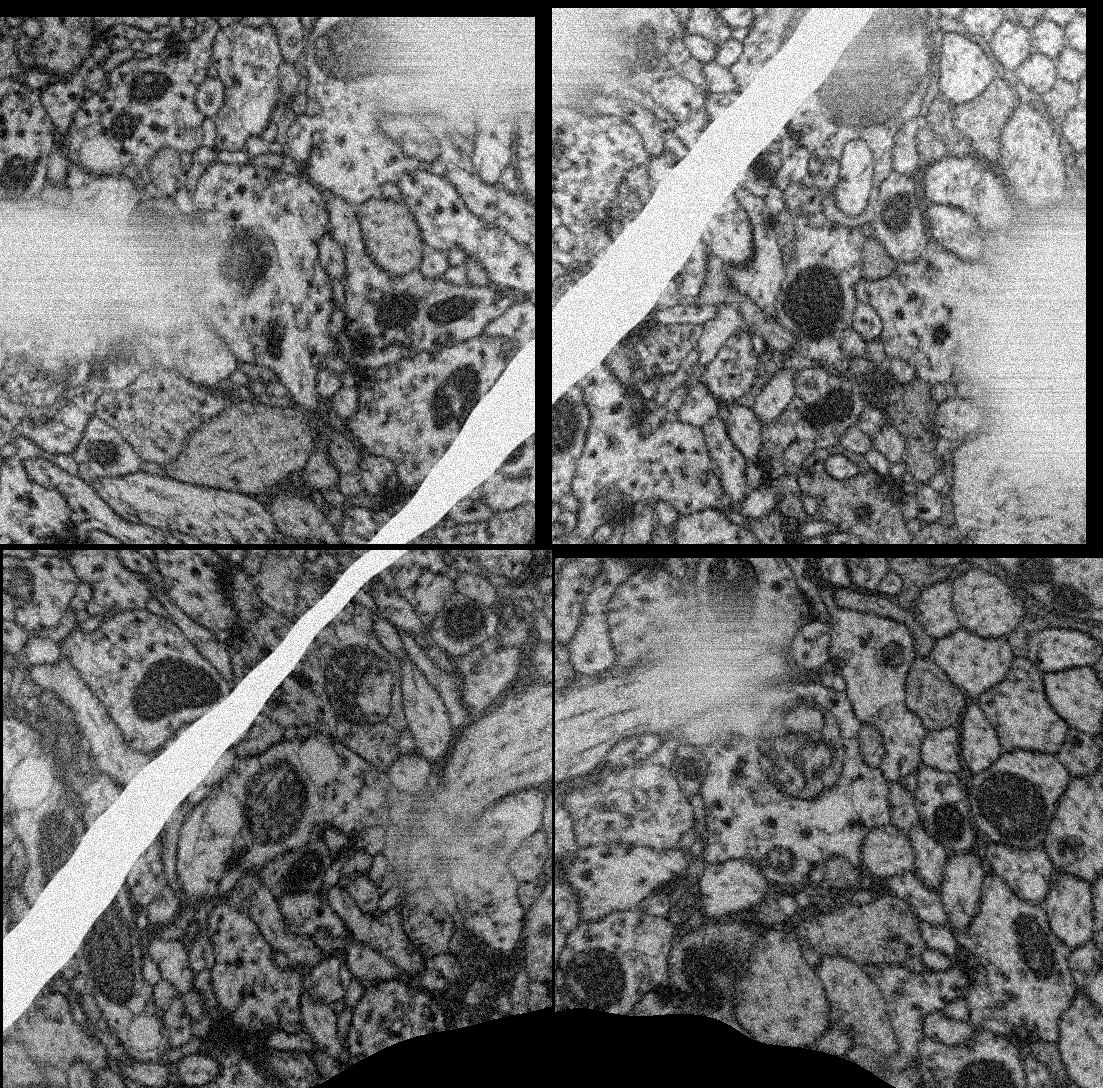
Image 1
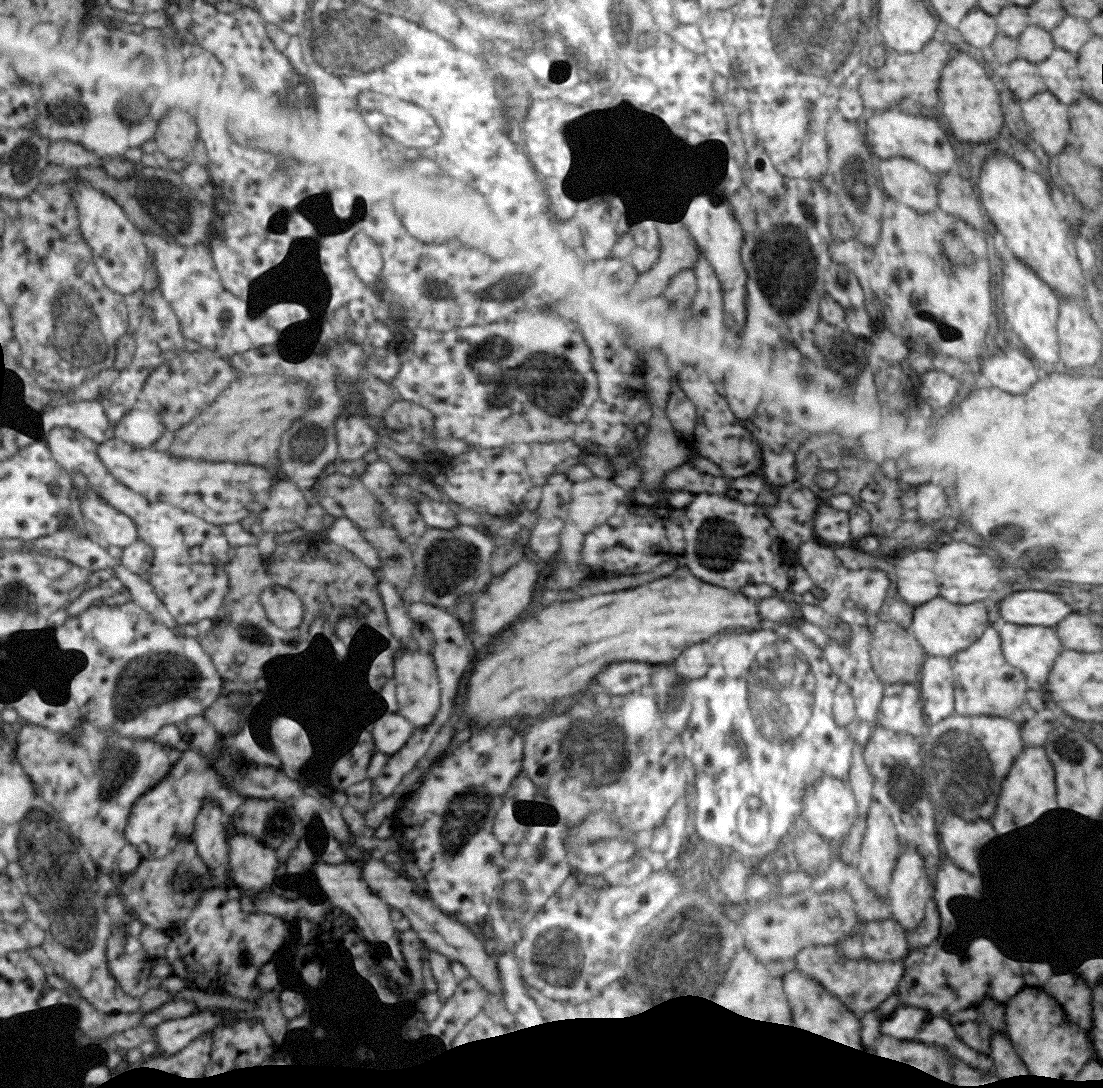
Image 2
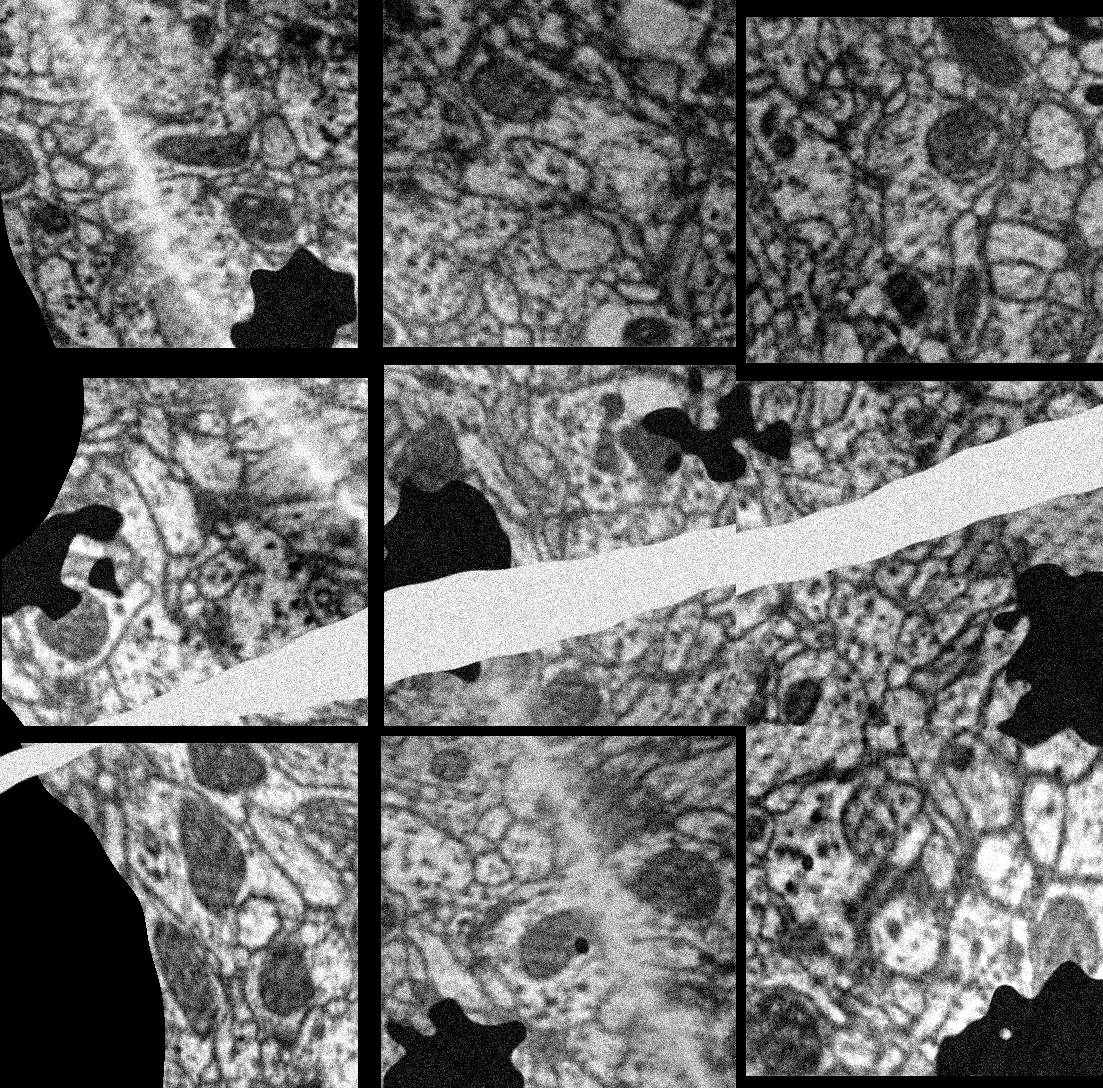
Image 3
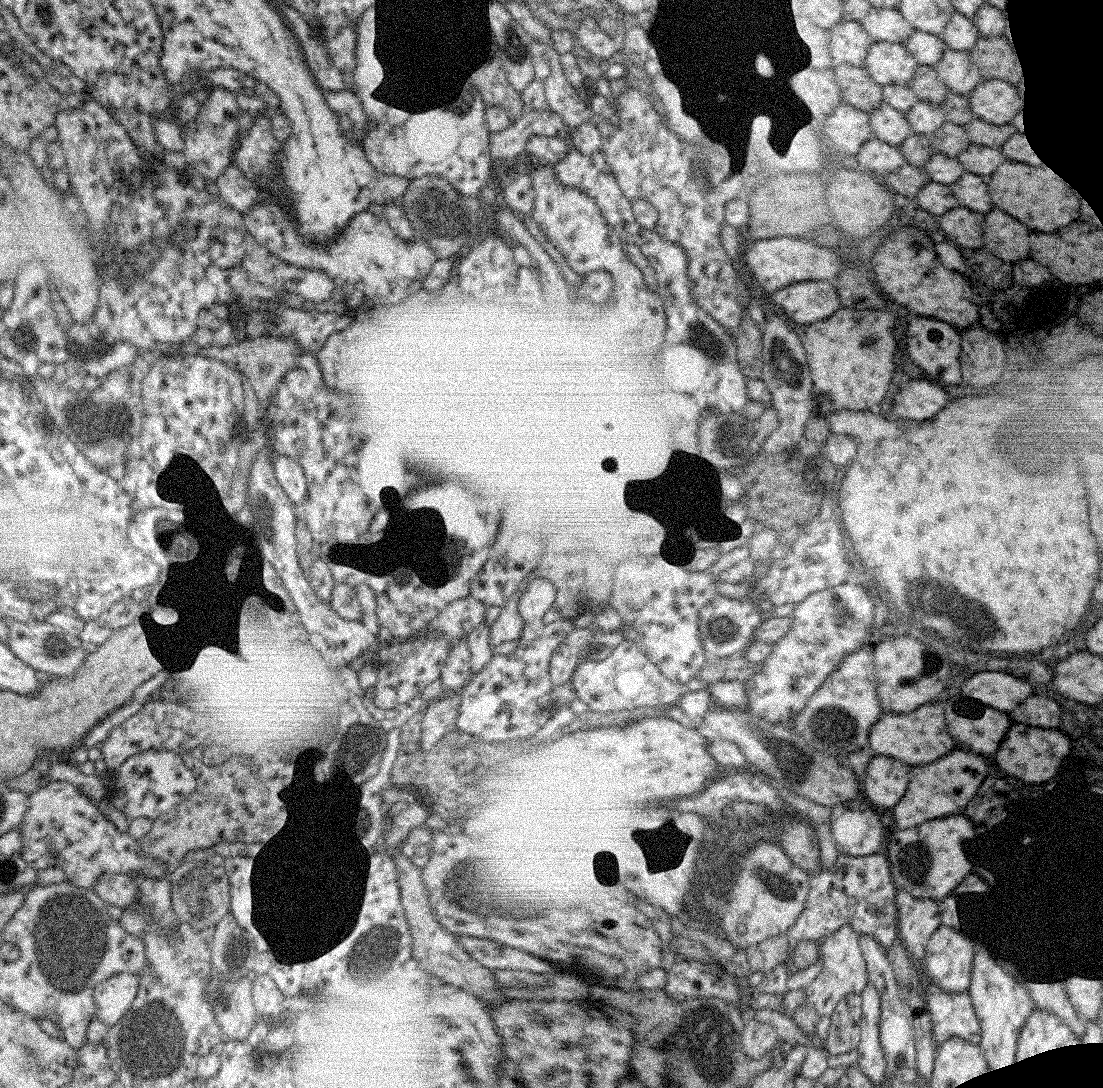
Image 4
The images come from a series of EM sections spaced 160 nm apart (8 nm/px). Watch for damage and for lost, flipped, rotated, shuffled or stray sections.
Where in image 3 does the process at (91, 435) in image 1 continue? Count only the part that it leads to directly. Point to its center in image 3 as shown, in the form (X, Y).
(255, 435)

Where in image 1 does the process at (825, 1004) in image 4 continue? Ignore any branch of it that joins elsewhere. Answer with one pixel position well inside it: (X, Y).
(931, 855)

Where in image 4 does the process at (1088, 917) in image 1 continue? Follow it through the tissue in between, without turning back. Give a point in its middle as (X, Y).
(949, 959)

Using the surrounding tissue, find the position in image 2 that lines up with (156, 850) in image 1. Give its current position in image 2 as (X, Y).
(110, 818)

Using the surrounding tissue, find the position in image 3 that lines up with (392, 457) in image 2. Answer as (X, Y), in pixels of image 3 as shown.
(505, 502)

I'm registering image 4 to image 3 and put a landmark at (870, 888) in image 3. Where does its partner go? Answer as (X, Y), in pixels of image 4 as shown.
(745, 876)

